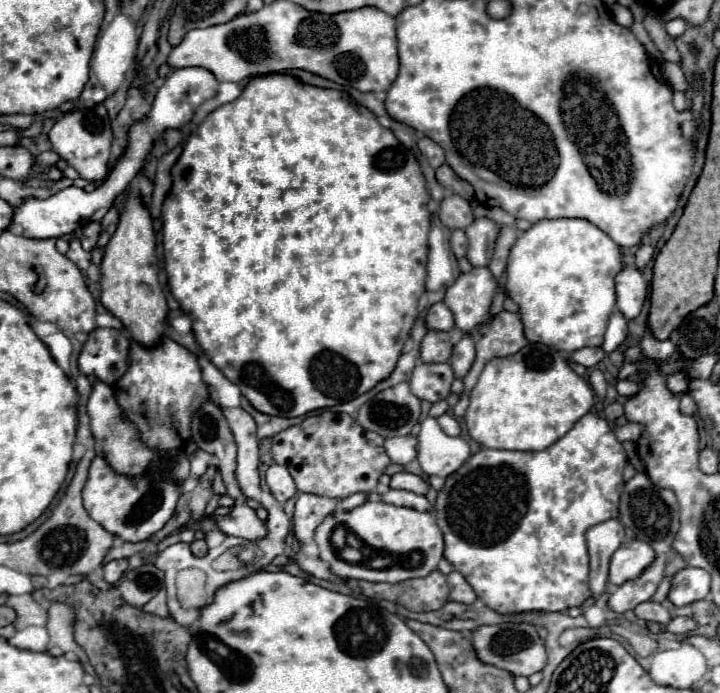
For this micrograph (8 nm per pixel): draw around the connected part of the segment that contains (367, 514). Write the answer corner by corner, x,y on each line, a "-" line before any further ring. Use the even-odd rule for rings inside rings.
377,498
367,500
363,506
355,508
353,512
341,512
339,508
329,514
323,524
315,532
315,540
319,546
321,560
329,562
333,574
339,578
357,578
357,580
369,580
369,582
403,582
409,578
421,578
433,570
437,570
439,560
443,558
443,534
435,522
435,516
429,512
419,512
405,506
391,506
-
341,528
345,538
343,544
333,544
335,530

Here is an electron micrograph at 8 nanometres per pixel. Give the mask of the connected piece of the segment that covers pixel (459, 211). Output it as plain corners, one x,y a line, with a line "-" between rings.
451,194
447,196
443,202
441,202
441,210
439,210
439,220
445,228
449,230
457,230
457,228
465,228
469,226
469,222
475,220
475,214
473,214
473,208
471,204
457,196
457,194

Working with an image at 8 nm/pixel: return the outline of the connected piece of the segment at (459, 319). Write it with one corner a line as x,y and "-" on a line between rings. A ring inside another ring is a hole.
473,268
461,274
445,292
445,304
455,316
455,326
473,332
489,318
489,306
495,296
497,282
489,268

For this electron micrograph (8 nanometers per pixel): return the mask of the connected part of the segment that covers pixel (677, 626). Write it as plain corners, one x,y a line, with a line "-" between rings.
673,618
667,626
665,626
665,630
667,632
671,632
671,634
677,634
677,636
685,636
685,634
689,634
691,630
695,630
695,620
693,618

